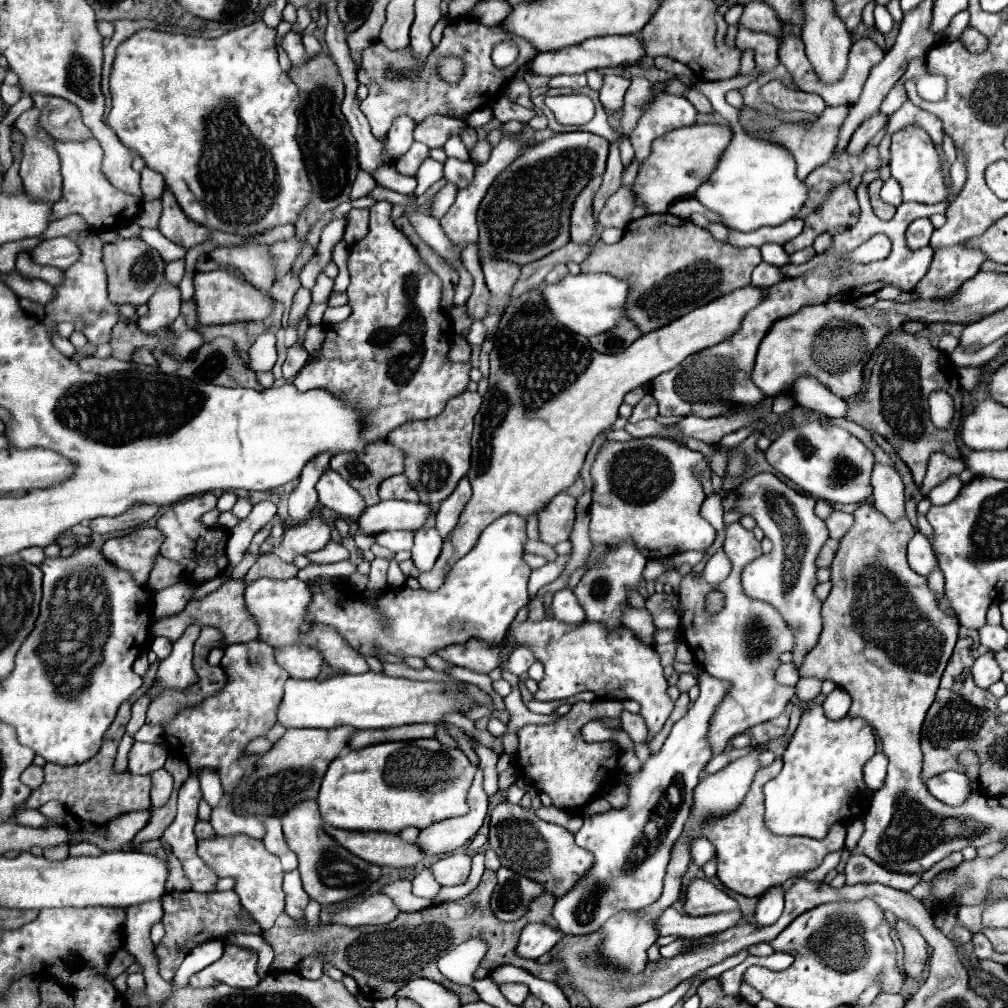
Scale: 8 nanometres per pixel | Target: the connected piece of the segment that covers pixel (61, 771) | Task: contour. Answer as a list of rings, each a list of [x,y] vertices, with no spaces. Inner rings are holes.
[[[124,702],[124,706],[120,706],[116,720],[112,722],[108,732],[104,734],[104,744],[102,744],[100,752],[96,756],[92,756],[90,760],[76,764],[76,766],[60,766],[60,764],[48,762],[46,764],[46,780],[40,788],[32,790],[30,798],[26,800],[26,808],[28,806],[42,806],[48,800],[60,800],[72,816],[76,816],[78,820],[90,822],[90,824],[96,822],[96,826],[104,826],[112,818],[116,818],[124,812],[150,808],[150,798],[148,798],[150,776],[134,776],[130,772],[116,774],[112,770],[118,744],[124,736],[128,720],[130,720],[130,708],[132,708],[130,702]]]

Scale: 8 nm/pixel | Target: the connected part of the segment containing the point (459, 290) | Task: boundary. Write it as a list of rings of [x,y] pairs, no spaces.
[[[458,266],[456,272],[460,274],[460,280],[458,280],[458,286],[456,286],[456,294],[454,294],[454,304],[462,306],[466,304],[468,296],[472,294],[472,276],[464,270],[464,266]]]

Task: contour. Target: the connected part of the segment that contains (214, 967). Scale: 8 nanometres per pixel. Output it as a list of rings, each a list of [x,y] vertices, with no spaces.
[[[226,944],[224,956],[218,962],[196,972],[190,978],[190,986],[206,988],[206,986],[214,986],[222,982],[234,988],[252,988],[260,982],[256,974],[256,962],[258,962],[256,952],[242,946]]]

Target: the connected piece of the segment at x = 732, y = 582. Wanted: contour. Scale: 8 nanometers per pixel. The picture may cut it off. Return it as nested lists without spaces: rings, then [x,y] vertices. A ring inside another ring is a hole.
[[[734,522],[726,528],[724,552],[732,562],[732,572],[722,584],[708,584],[702,580],[700,574],[688,574],[682,584],[678,598],[684,604],[684,614],[680,618],[680,626],[684,630],[686,644],[694,654],[694,662],[702,664],[702,668],[716,678],[724,678],[732,682],[730,692],[726,694],[724,702],[718,706],[712,722],[710,722],[710,746],[714,754],[720,754],[728,740],[748,728],[768,722],[780,716],[786,704],[796,694],[794,686],[782,686],[776,682],[776,668],[780,666],[780,654],[794,648],[794,630],[788,628],[782,614],[760,600],[752,600],[744,594],[740,584],[740,574],[746,564],[762,556],[760,542],[754,538],[752,530],[746,530],[740,522]],[[708,592],[724,592],[724,608],[716,614],[708,614],[706,610],[706,596]]]

